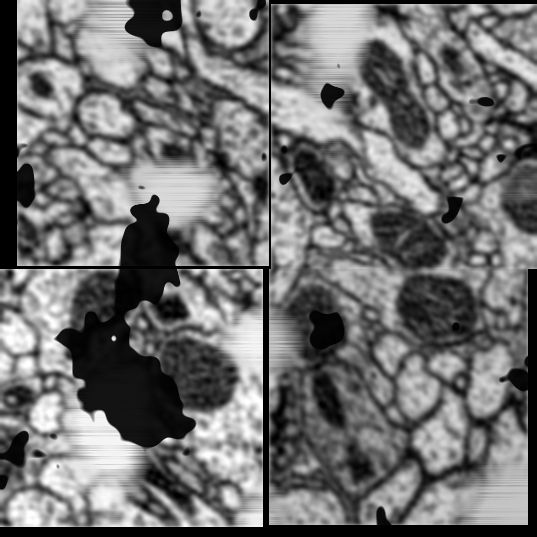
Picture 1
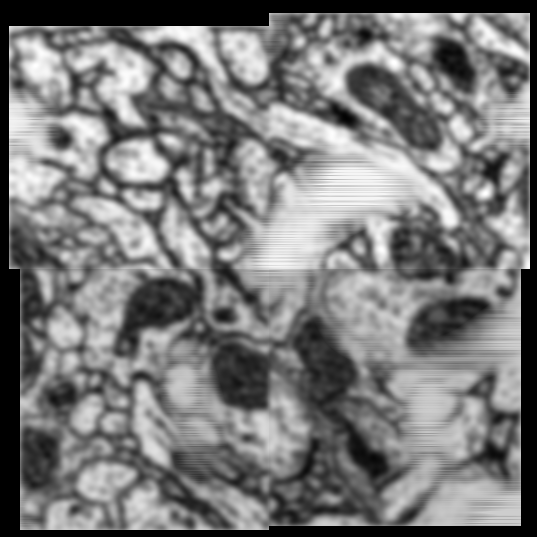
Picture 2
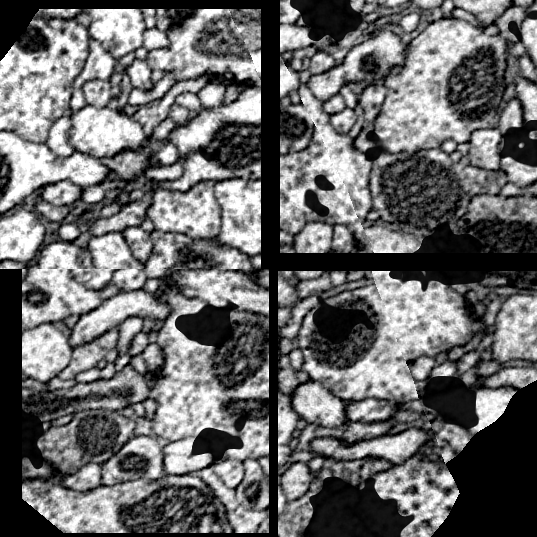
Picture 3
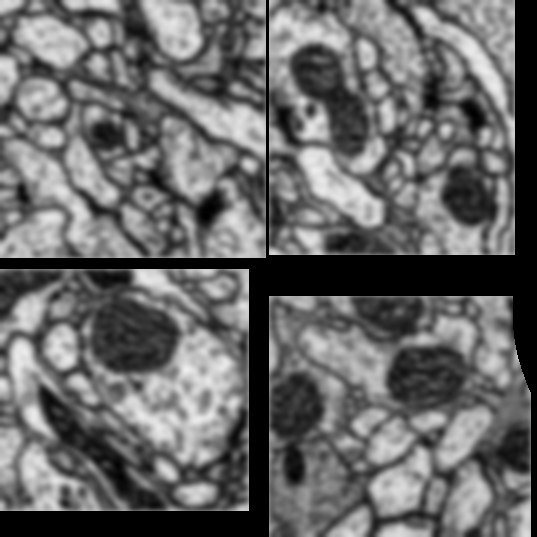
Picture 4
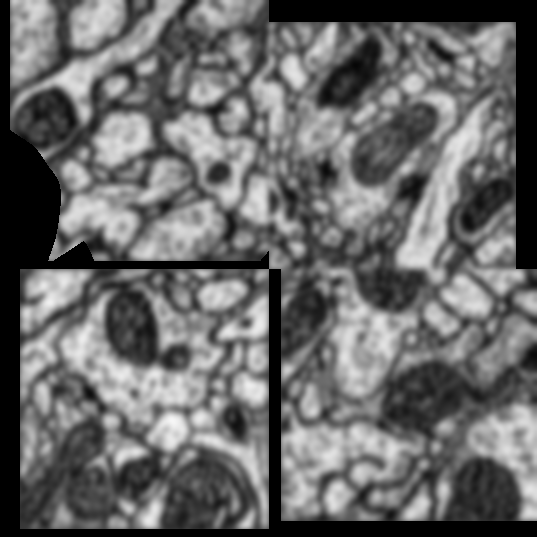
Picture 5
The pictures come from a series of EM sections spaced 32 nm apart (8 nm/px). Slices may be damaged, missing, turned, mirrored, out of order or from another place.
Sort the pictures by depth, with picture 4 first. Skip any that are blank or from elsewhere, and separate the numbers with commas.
4, 1, 2, 5, 3

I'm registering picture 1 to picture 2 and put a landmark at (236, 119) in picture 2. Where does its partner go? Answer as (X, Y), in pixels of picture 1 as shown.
(213, 84)

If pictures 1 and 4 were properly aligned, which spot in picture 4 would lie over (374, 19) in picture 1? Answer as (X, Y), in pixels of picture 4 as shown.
(308, 20)

